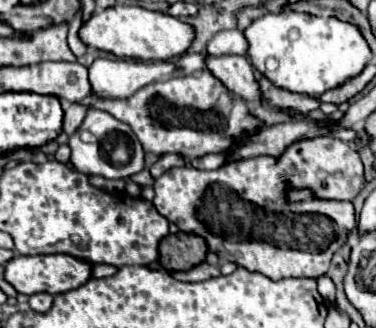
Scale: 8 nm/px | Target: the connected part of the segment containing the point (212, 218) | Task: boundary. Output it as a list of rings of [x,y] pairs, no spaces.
[[[263,155],[227,163],[215,171],[169,169],[153,183],[153,205],[169,221],[175,221],[181,231],[201,235],[209,251],[249,271],[263,273],[273,281],[283,277],[321,277],[327,273],[333,253],[355,227],[353,203],[309,199],[289,205],[285,201],[287,179],[277,171],[275,161],[275,157]]]

